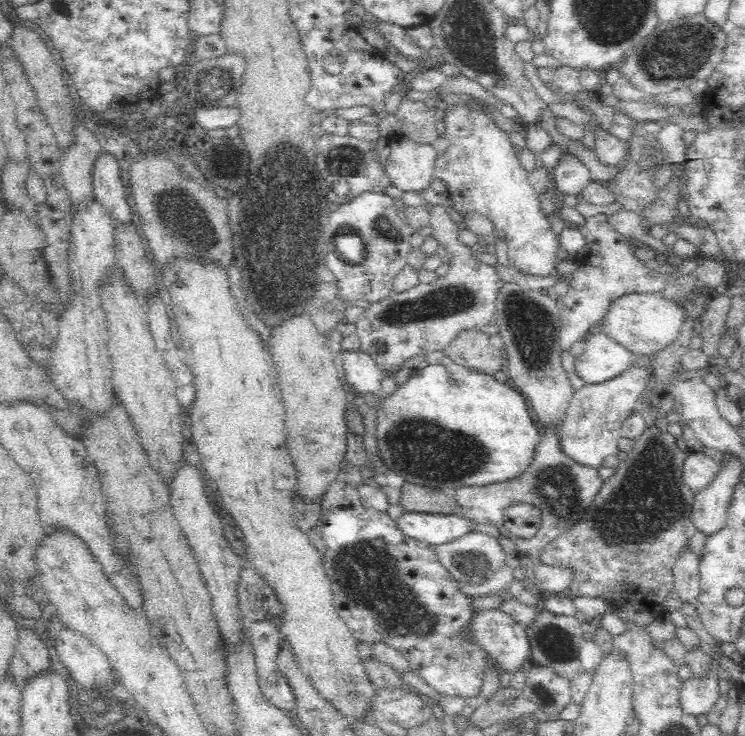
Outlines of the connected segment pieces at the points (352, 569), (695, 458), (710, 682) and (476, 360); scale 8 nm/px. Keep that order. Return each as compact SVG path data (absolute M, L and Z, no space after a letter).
M338 480L334 482L326 493L324 503L321 505L321 522L319 524L321 536L324 538L324 552L322 552L322 562L326 568L326 574L329 578L334 604L340 618L350 629L351 635L356 639L356 642L368 646L371 649L378 643L384 643L388 648L399 652L404 657L410 659L414 673L418 678L422 678L426 684L434 688L436 694L440 694L442 698L474 698L482 694L482 686L484 686L484 674L486 674L486 666L490 651L478 639L476 639L475 619L483 614L483 611L476 606L476 597L471 593L464 591L464 587L472 583L460 582L444 565L440 562L437 554L437 546L417 540L412 536L407 536L402 529L398 520L392 520L386 511L376 511L363 506L359 500L359 493L354 486Z
M701 450L687 453L682 463L684 485L696 493L708 486L718 473L719 464Z
M710 658L710 666L708 678L696 680L690 677L679 690L678 708L680 708L682 714L691 716L693 719L704 718L704 716L716 712L714 706L722 695L717 686L718 681L716 681L718 659L711 660Z
M479 332L460 336L444 352L452 362L477 370L480 374L494 377L500 370L505 370L500 350L490 344L488 336Z

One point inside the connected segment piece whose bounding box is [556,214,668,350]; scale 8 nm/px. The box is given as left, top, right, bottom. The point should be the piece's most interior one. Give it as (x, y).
(610, 270)

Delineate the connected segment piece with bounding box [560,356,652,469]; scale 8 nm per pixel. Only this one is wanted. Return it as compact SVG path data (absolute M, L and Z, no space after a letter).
M652 357L633 359L636 365L631 365L622 376L604 384L586 384L571 394L562 418L560 439L563 440L564 451L572 459L598 469L606 456L617 455L622 423L638 409L638 398L646 388L647 372L644 371L644 364L648 364Z

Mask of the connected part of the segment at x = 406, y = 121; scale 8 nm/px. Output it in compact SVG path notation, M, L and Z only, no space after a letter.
M403 94L396 111L400 134L421 146L433 147L439 135L436 132L436 117L433 109L428 108L424 101L412 100Z

